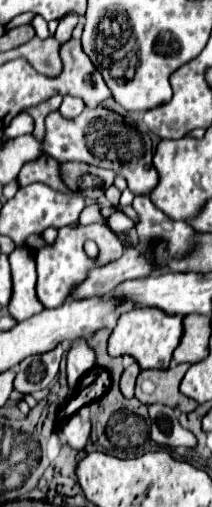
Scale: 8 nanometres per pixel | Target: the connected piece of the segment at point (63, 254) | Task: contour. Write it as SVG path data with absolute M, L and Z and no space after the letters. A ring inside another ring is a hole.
M88 224L88 226L64 226L58 230L58 236L52 244L42 246L40 250L34 252L34 260L36 260L36 298L40 300L40 304L44 308L56 308L60 304L66 302L70 288L74 284L78 284L80 280L84 280L88 268L100 266L100 264L108 264L110 260L120 258L124 252L124 246L120 242L120 238L104 224ZM86 240L94 240L100 248L100 260L88 260L88 256L84 256L84 242Z

